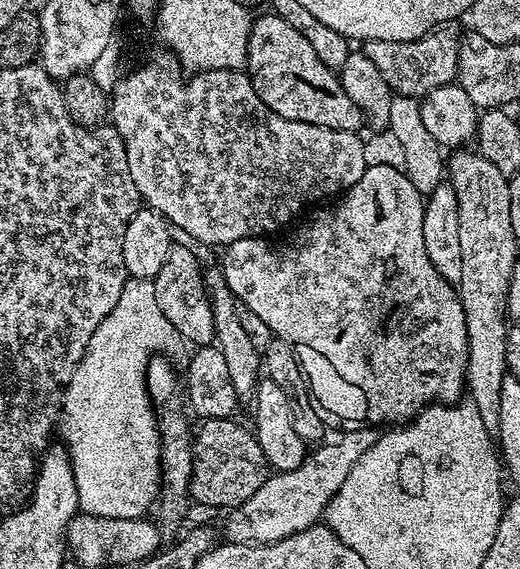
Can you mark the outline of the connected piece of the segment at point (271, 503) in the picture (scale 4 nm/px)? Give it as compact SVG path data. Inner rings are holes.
M371 427L352 429L355 430L314 448L293 471L270 474L252 497L226 514L228 517L223 521L223 533L227 537L224 538L232 545L268 545L289 535L297 535L297 531L305 531L311 525L320 524L329 499L340 489L354 463L360 461L361 455L379 436Z

